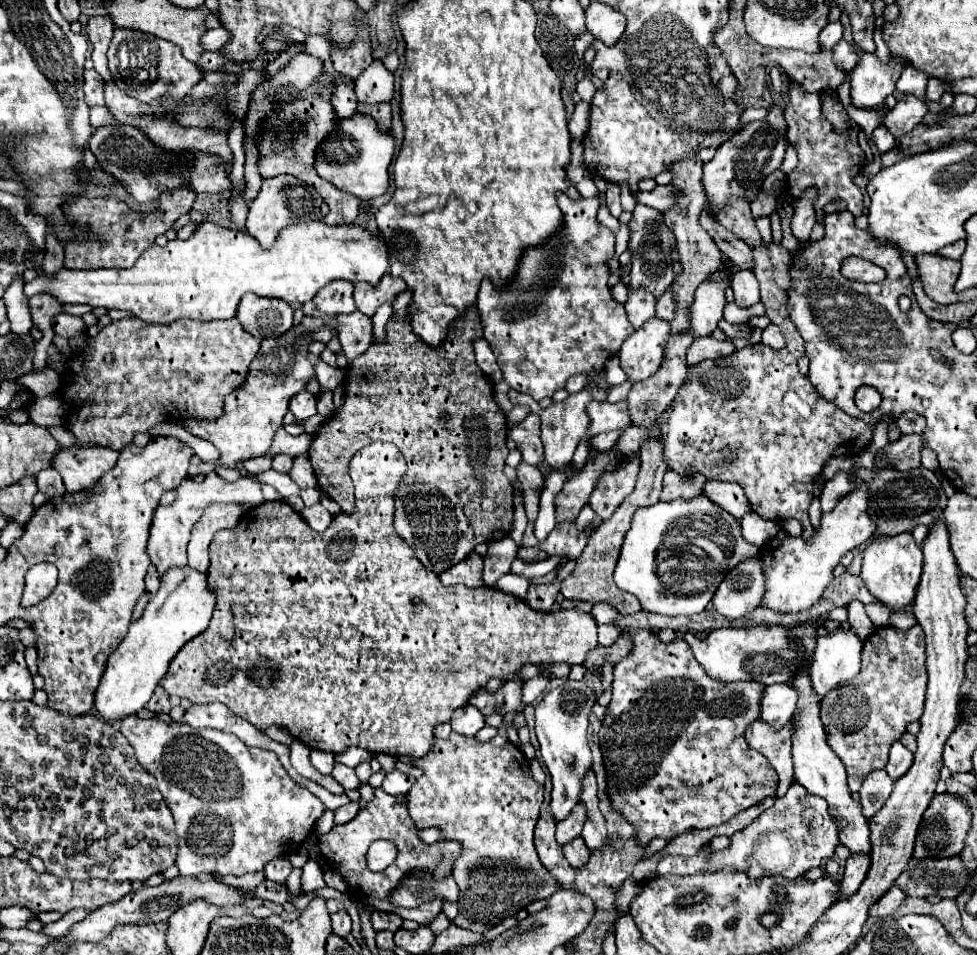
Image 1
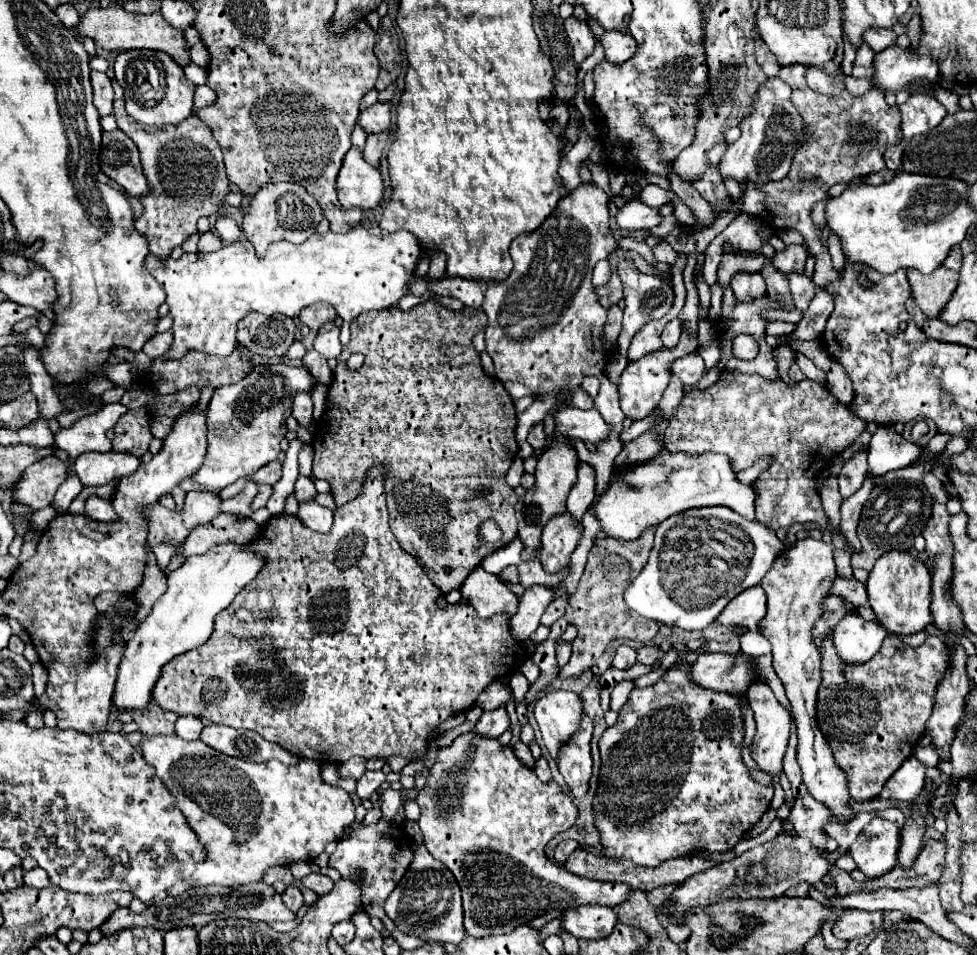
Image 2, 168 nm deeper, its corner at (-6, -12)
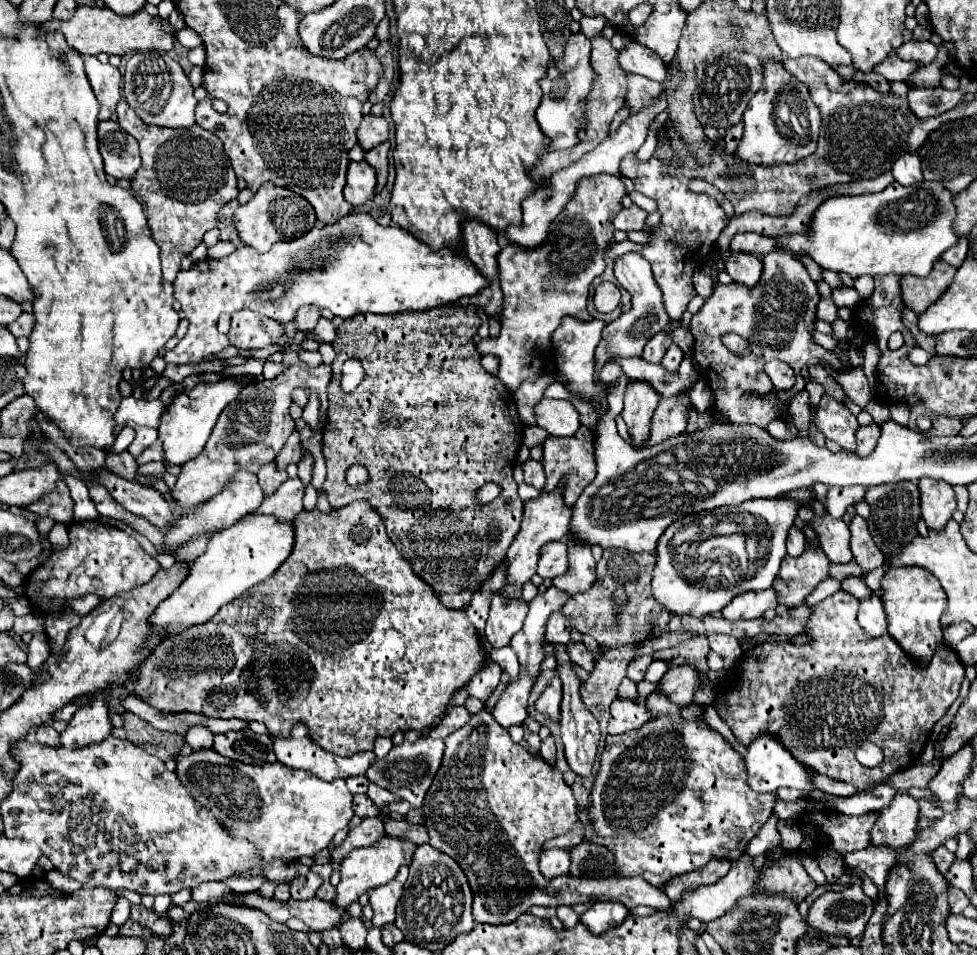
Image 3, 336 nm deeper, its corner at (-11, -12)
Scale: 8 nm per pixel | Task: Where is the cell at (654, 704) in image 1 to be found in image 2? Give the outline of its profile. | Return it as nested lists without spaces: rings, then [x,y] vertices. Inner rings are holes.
[[[673,666],[669,672],[661,676],[661,680],[647,688],[635,688],[629,694],[629,700],[619,712],[619,722],[613,728],[607,728],[599,740],[601,750],[601,770],[599,770],[599,788],[593,798],[593,814],[595,814],[595,826],[601,836],[603,854],[611,858],[625,858],[635,862],[643,868],[655,868],[665,860],[681,858],[697,852],[729,852],[733,850],[739,840],[747,836],[747,832],[753,828],[753,824],[759,822],[759,818],[769,810],[773,788],[765,788],[757,784],[743,764],[741,758],[741,742],[743,742],[743,718],[741,718],[741,700],[733,694],[719,694],[719,692],[707,692],[705,688],[691,686],[689,680],[689,666]]]

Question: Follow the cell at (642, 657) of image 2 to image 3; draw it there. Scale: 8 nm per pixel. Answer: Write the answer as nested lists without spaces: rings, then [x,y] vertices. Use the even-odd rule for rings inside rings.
[[[696,636],[696,638],[688,640],[684,646],[656,650],[652,654],[652,658],[666,662],[668,668],[674,668],[674,666],[680,666],[680,664],[690,664],[690,666],[706,672],[708,650],[710,650],[710,646],[708,646],[706,636]]]

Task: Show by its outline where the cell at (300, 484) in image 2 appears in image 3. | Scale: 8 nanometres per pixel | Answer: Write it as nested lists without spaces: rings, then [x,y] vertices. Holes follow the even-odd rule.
[[[304,454],[302,460],[298,462],[298,478],[302,480],[304,486],[308,486],[312,480],[312,464],[314,464],[314,458],[310,454]]]

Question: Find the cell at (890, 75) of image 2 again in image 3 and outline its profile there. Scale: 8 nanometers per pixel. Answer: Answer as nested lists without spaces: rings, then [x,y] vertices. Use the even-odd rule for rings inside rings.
[[[910,40],[910,42],[902,44],[900,48],[896,48],[896,54],[902,60],[912,60],[912,62],[918,62],[920,66],[928,66],[936,60],[938,48],[930,40],[922,40],[922,42]]]

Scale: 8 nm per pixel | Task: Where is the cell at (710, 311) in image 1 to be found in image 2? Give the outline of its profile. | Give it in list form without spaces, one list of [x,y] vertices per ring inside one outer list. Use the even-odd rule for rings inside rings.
[[[725,252],[719,262],[717,272],[717,284],[721,288],[729,286],[729,280],[735,272],[759,272],[765,264],[765,256],[759,254],[737,254],[737,252]]]

